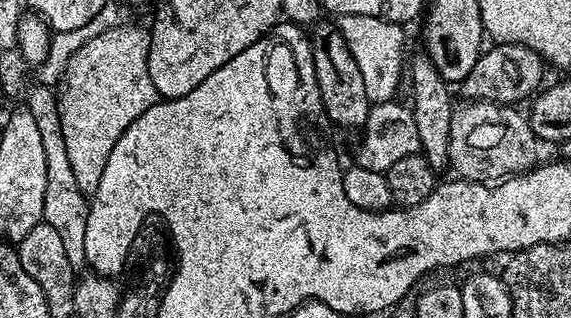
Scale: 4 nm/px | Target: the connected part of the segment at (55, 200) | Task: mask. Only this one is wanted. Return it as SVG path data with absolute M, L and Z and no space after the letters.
M40 83L35 86L29 89L24 105L37 124L46 156L46 190L42 221L52 226L52 229L60 234L60 237L63 238L64 249L67 250L68 261L72 262L76 271L80 271L86 267L84 240L89 202L87 196L78 187L66 153L58 113L57 94L44 84Z

